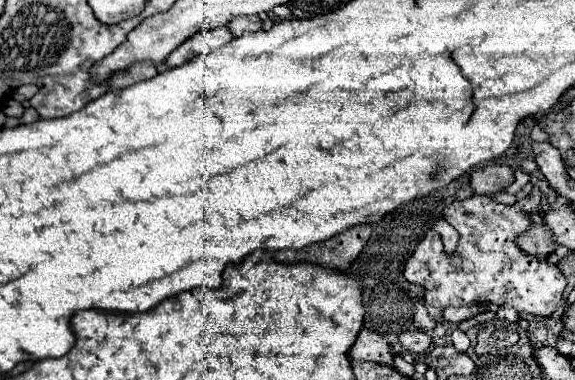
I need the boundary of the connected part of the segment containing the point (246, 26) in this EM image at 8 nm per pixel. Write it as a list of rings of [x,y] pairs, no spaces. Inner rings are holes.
[[[237,16],[229,22],[229,30],[233,34],[233,38],[239,38],[243,32],[257,32],[261,30],[263,22],[259,20],[259,16]]]

